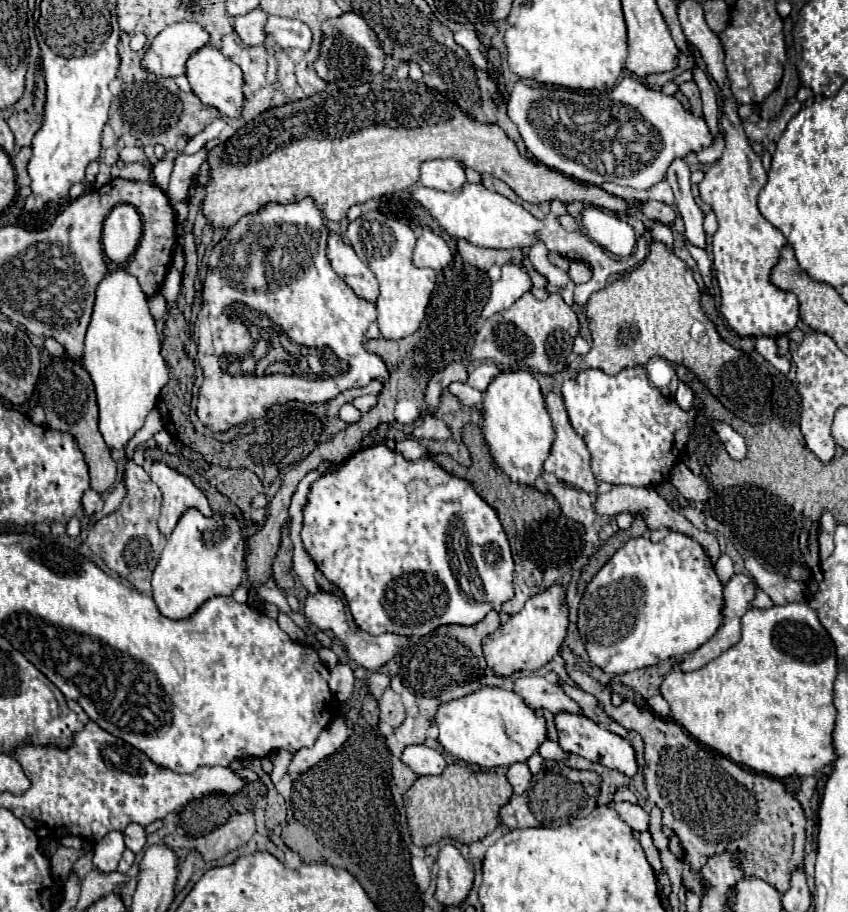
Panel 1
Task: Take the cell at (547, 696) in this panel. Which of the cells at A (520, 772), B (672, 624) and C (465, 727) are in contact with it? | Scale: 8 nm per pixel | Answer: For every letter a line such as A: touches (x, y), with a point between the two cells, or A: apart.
A: apart
B: apart
C: touches (523, 699)

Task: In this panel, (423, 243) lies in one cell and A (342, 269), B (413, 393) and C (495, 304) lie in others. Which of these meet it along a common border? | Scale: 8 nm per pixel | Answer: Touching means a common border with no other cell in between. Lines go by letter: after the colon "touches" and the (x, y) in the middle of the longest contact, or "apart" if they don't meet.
A: apart
B: touches (447, 266)
C: apart

